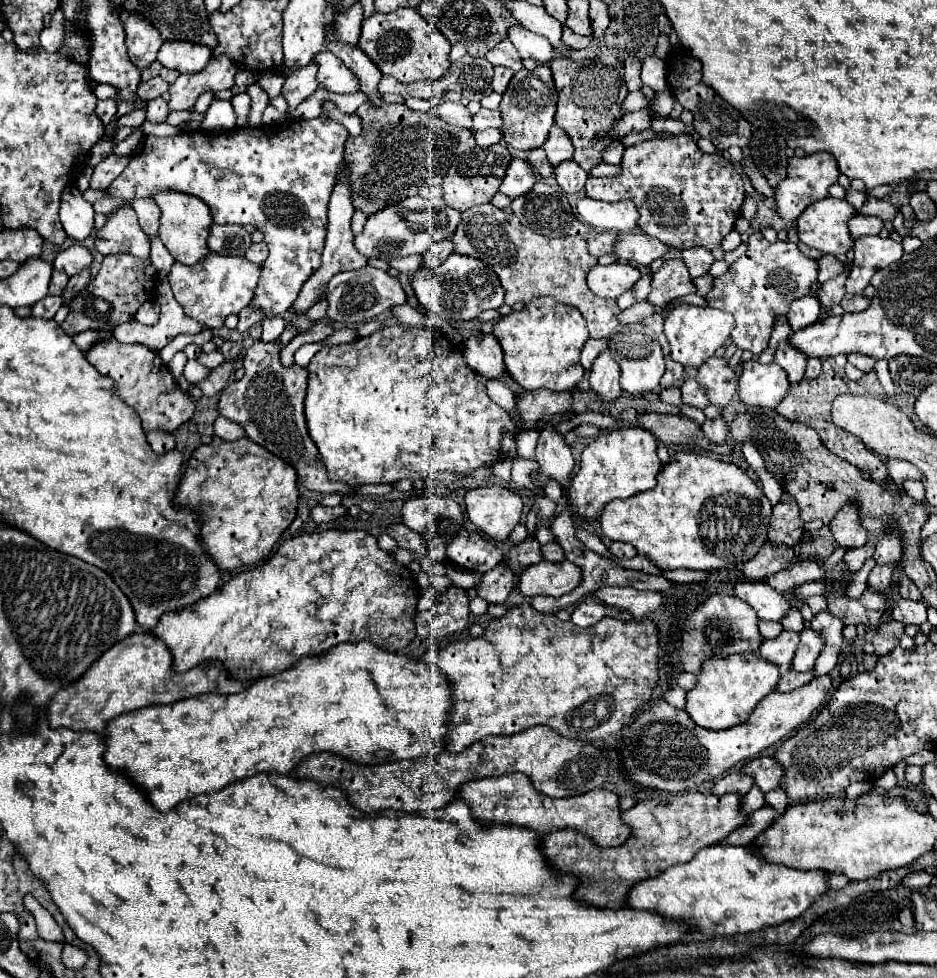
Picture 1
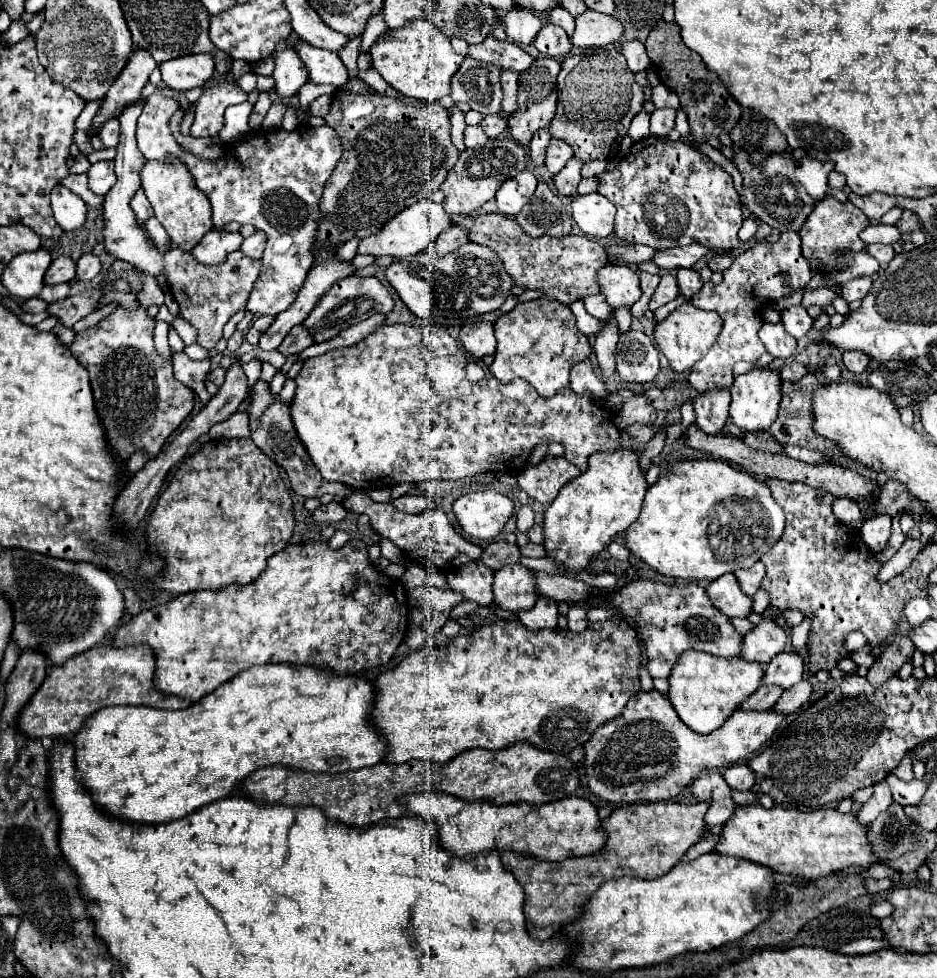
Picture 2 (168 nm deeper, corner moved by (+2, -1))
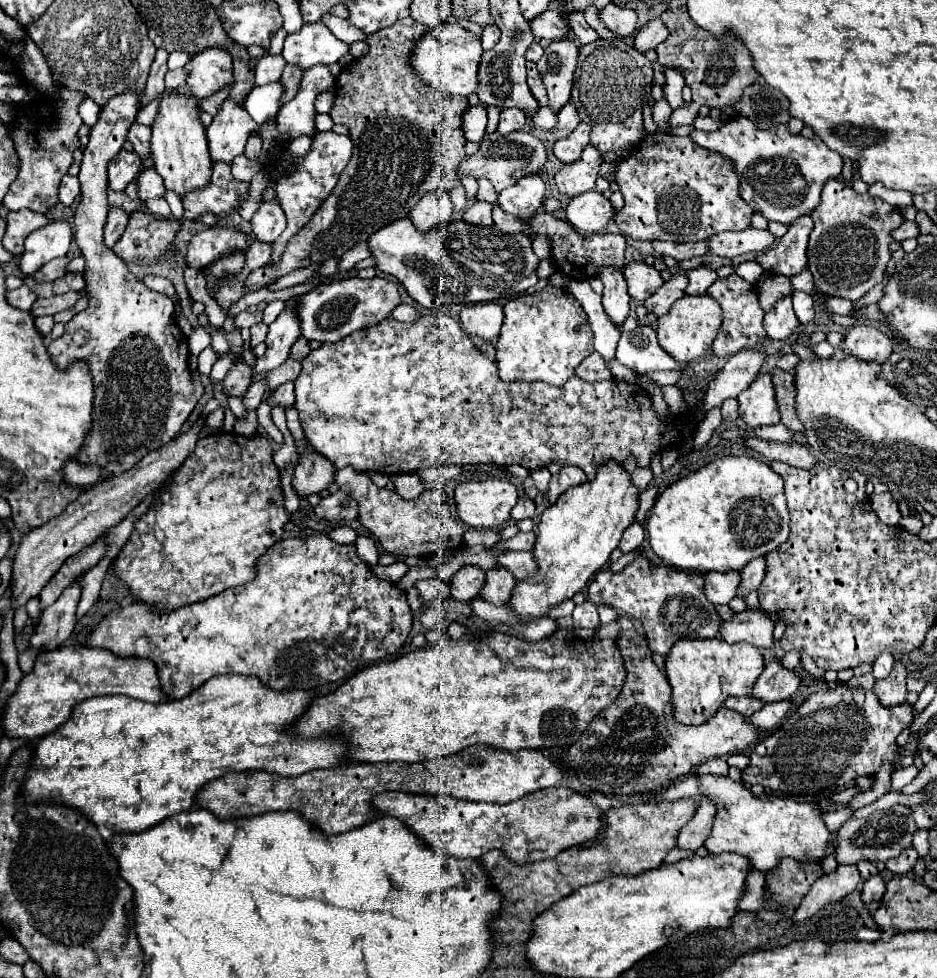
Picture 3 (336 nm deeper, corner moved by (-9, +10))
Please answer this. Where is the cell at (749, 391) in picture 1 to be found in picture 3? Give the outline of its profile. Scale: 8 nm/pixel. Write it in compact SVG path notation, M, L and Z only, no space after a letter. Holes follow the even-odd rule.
M759 374L751 382L751 386L737 396L737 402L739 402L739 418L747 426L757 428L767 424L779 424L779 410L769 374Z

